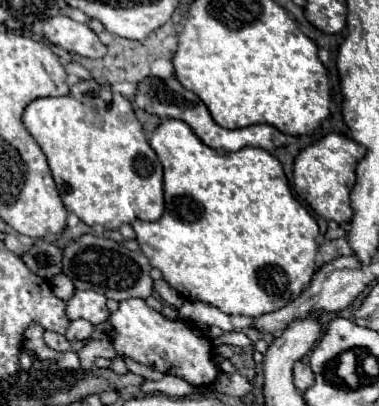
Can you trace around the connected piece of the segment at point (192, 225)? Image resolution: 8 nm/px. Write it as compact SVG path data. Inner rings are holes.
M163 120L149 138L165 170L165 212L157 222L135 220L133 230L141 252L159 268L179 296L189 302L205 302L225 314L261 316L295 300L311 282L319 226L309 210L293 196L281 162L263 148L237 152L205 146L183 120Z

